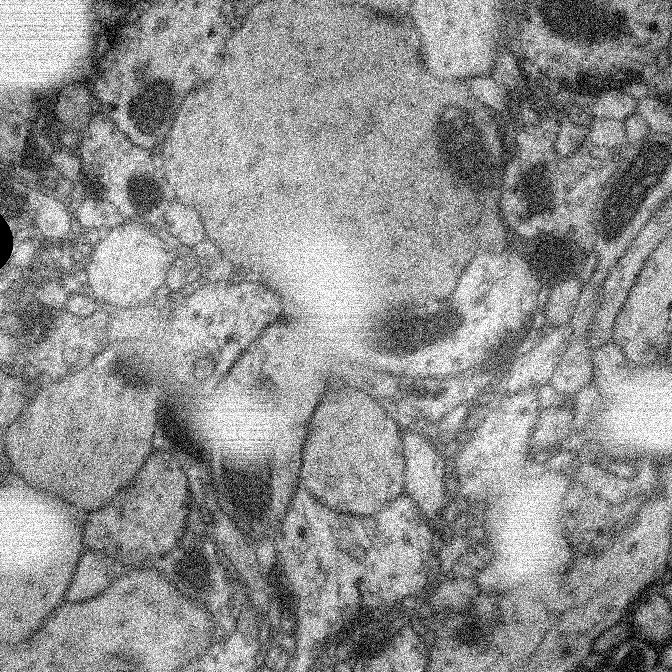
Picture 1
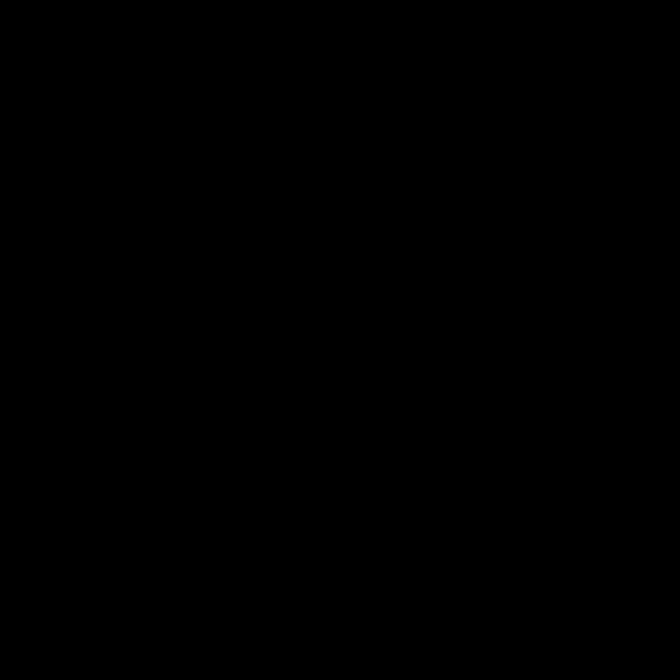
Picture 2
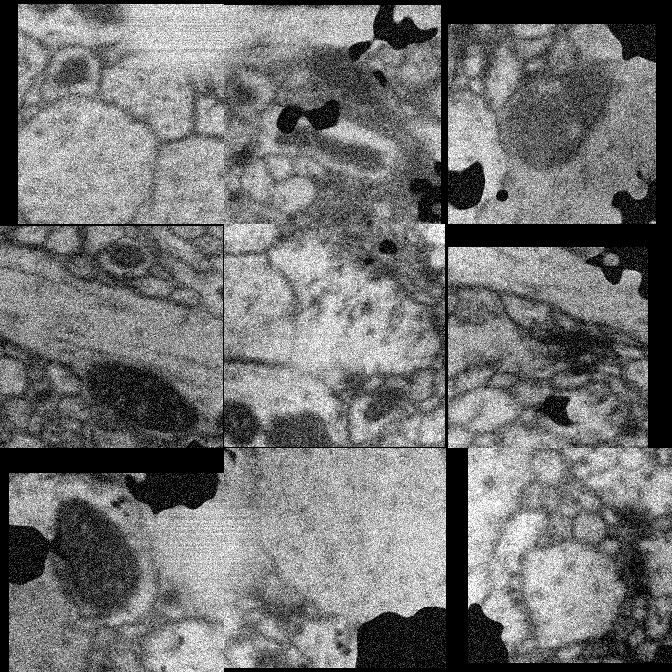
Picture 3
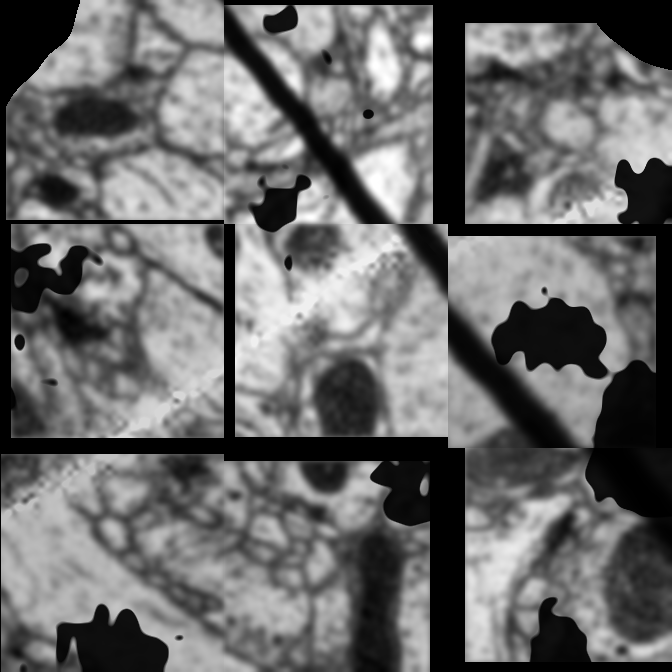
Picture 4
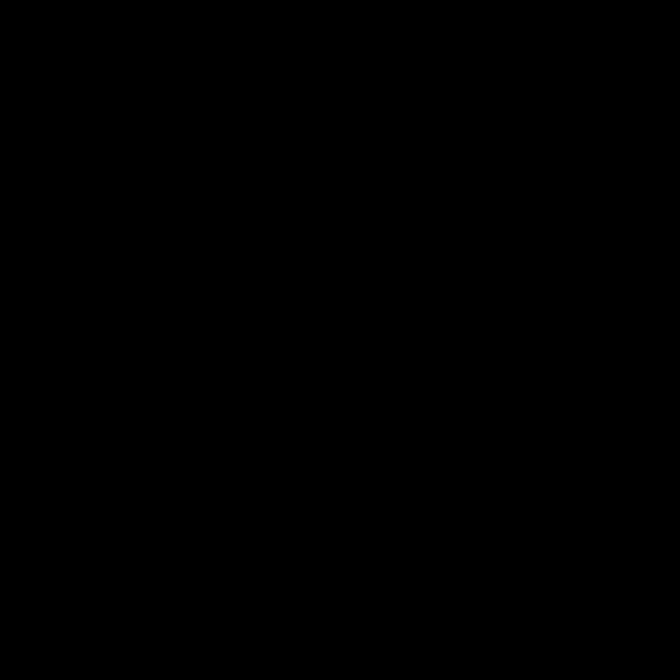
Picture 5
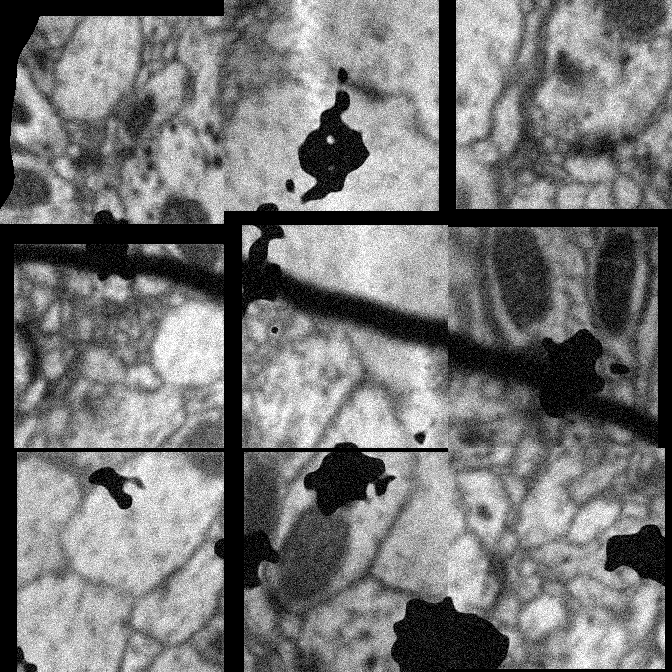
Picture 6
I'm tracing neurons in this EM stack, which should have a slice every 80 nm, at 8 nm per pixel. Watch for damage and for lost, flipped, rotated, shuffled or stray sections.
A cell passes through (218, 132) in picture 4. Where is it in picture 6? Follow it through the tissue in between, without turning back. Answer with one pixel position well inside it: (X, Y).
(175, 610)

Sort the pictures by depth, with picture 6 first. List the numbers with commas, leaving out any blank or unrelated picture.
6, 1, 3, 4

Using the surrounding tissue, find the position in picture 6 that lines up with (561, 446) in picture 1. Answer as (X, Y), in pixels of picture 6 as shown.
(614, 485)

